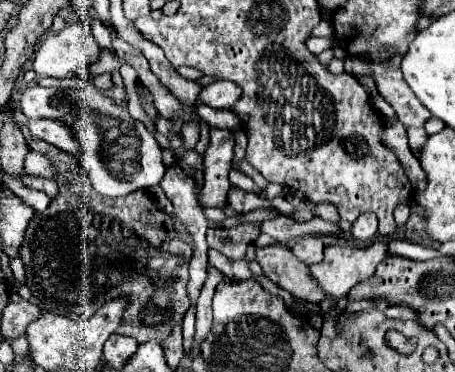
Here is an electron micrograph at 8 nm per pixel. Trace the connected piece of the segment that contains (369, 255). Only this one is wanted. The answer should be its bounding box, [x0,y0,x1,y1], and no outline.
[312,241,388,299]

